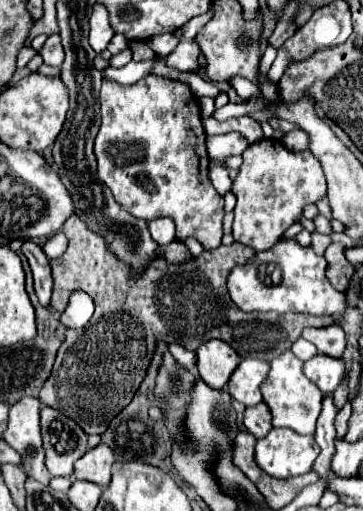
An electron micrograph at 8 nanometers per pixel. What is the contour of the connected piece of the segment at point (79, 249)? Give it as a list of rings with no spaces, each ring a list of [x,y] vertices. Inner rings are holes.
[[[70,217],[64,223],[62,231],[68,237],[68,249],[60,259],[50,261],[53,277],[50,305],[63,312],[70,295],[74,291],[84,291],[92,297],[96,311],[86,327],[66,329],[66,339],[58,349],[52,375],[40,389],[40,401],[48,407],[62,411],[62,415],[74,419],[88,435],[92,433],[102,435],[108,423],[114,419],[114,415],[118,415],[132,401],[154,357],[156,343],[158,343],[156,337],[160,337],[162,341],[178,339],[178,343],[182,343],[182,347],[188,351],[196,351],[196,347],[202,345],[206,339],[222,339],[230,343],[240,357],[252,357],[252,359],[262,359],[270,363],[272,359],[276,359],[286,351],[286,331],[288,331],[288,349],[290,349],[292,343],[300,337],[304,327],[330,325],[330,319],[322,319],[314,315],[278,315],[278,313],[242,311],[242,317],[240,317],[240,309],[234,307],[234,301],[226,291],[226,279],[228,279],[228,271],[250,261],[256,255],[252,247],[246,247],[242,243],[232,243],[228,247],[220,245],[214,251],[202,251],[198,257],[192,257],[190,263],[166,263],[166,259],[156,255],[154,259],[150,259],[150,267],[146,267],[146,271],[142,271],[138,279],[130,279],[128,275],[130,271],[126,271],[126,267],[122,267],[122,263],[118,263],[118,259],[114,259],[110,251],[106,251],[106,243],[102,243],[102,237],[94,235],[86,227],[86,223],[82,223],[78,217]]]

